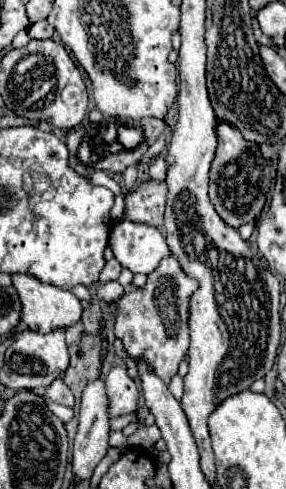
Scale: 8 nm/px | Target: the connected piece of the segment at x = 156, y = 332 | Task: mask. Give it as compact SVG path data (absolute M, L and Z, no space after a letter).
M167 256L161 264L147 274L143 288L133 288L119 302L115 320L115 336L123 342L125 352L133 362L143 360L165 384L177 374L181 360L187 358L189 336L189 300L199 288L199 282L179 268L175 256Z

